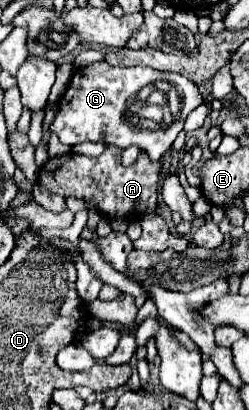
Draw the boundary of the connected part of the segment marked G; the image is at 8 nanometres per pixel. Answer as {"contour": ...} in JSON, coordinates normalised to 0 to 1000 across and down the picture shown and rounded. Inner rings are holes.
{"contour":[[[426,146],[378,151],[345,166],[313,166],[281,195],[273,220],[257,234],[233,244],[233,268],[209,293],[201,327],[225,327],[249,351],[265,356],[305,356],[321,346],[418,346],[418,351],[458,351],[474,361],[506,356],[562,356],[578,371],[594,371],[602,390],[643,390],[707,332],[723,327],[747,283],[811,254],[811,229],[787,215],[787,205],[763,205],[739,185],[715,185],[699,176],[635,176],[610,166],[578,161],[538,161],[538,166],[482,166],[482,161],[442,161]],[[635,195],[667,195],[675,205],[707,210],[723,249],[731,249],[731,273],[723,288],[699,293],[683,307],[643,312],[643,317],[530,317],[538,307],[522,302],[506,283],[506,254],[594,205],[618,205]]]}

